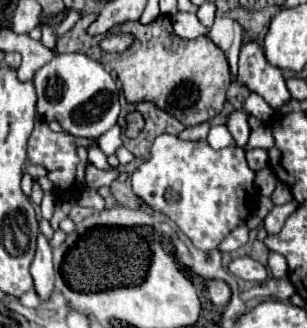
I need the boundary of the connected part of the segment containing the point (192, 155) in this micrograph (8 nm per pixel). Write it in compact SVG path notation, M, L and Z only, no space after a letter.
M167 133L155 139L151 159L131 175L133 191L175 221L193 245L203 251L215 249L253 213L257 203L253 179L255 173L249 169L241 147L213 149L207 141L181 141Z

